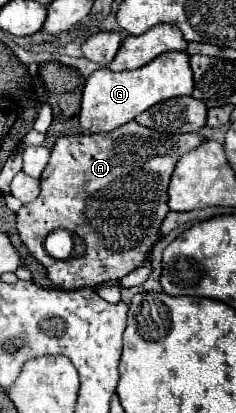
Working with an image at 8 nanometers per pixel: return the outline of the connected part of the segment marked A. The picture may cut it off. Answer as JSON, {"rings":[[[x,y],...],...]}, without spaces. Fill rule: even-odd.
{"rings":[[[126,122],[120,128],[106,134],[80,134],[62,136],[52,148],[48,166],[40,178],[40,194],[36,200],[22,204],[16,214],[16,224],[22,242],[48,270],[48,278],[66,290],[72,288],[96,288],[110,280],[122,280],[136,270],[150,254],[158,240],[158,230],[168,214],[168,182],[180,156],[204,142],[198,134],[158,134],[138,122]],[[54,230],[68,230],[84,242],[82,256],[70,256],[68,260],[54,260],[44,250],[44,240]]]}

